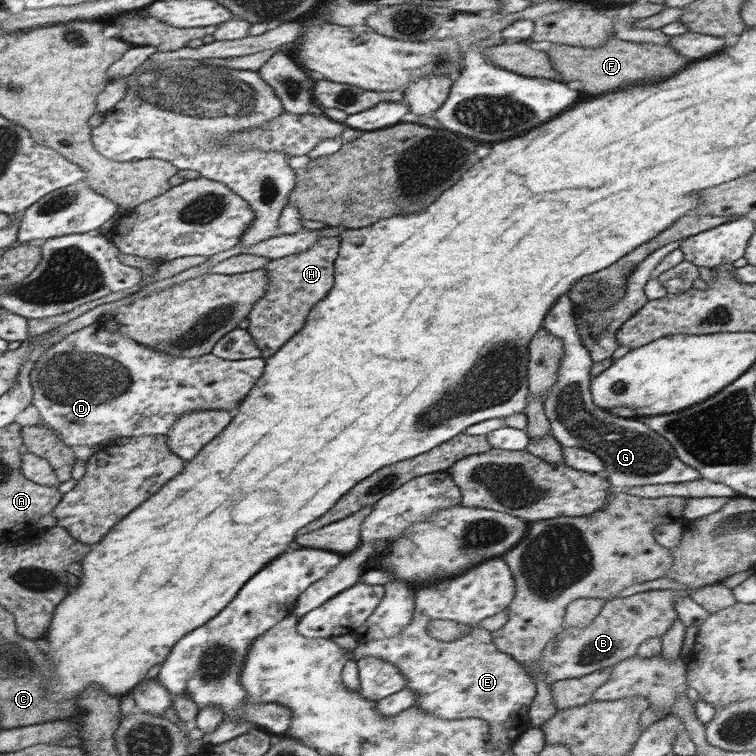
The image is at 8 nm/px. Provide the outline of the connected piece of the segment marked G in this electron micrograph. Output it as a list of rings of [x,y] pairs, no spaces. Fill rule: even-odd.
[[[562,295],[554,307],[549,309],[544,327],[564,344],[558,377],[543,401],[551,435],[561,442],[562,447],[578,447],[596,454],[609,472],[606,480],[609,481],[611,490],[624,490],[647,484],[688,483],[701,478],[701,473],[676,456],[673,445],[658,432],[654,432],[648,424],[644,424],[643,420],[618,417],[594,405],[590,390],[593,357],[590,356],[590,350],[582,344],[573,302],[569,296]]]

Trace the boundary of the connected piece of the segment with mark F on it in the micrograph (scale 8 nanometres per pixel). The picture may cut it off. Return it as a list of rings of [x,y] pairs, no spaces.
[[[610,38],[605,44],[597,48],[580,48],[578,46],[567,46],[566,44],[550,44],[548,52],[545,53],[550,64],[554,64],[554,70],[566,80],[582,82],[584,92],[588,94],[602,94],[608,90],[616,90],[628,84],[636,82],[658,82],[666,78],[668,74],[672,76],[674,72],[682,70],[690,60],[688,57],[678,55],[667,45],[660,44],[635,44]]]

